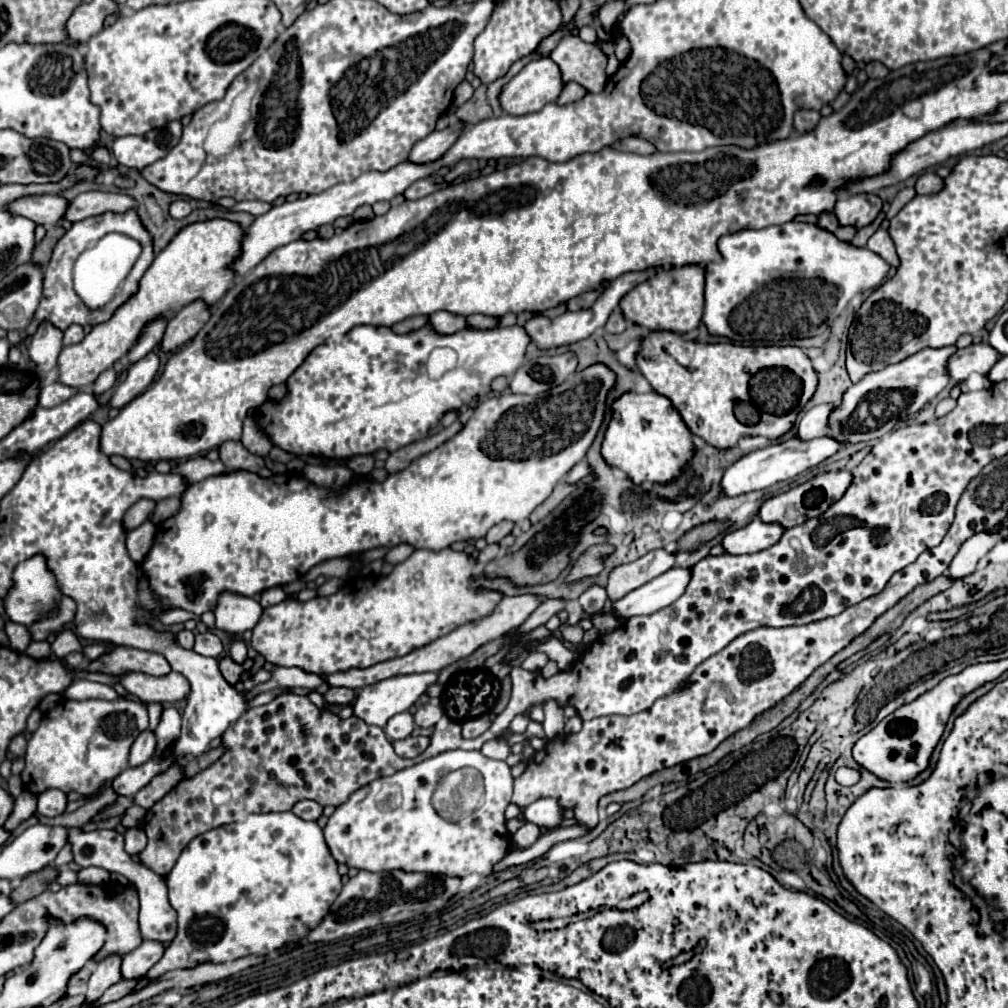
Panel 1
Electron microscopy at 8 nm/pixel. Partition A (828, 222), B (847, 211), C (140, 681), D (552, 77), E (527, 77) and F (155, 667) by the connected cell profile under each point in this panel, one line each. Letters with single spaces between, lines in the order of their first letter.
A
B
C
D E
F

